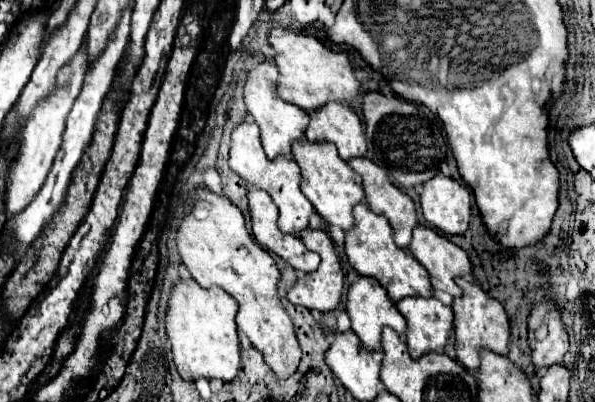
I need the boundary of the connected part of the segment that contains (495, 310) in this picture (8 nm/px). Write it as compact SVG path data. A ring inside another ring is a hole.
M459 278L457 284L463 290L463 296L453 300L455 352L457 352L457 360L465 368L477 372L479 364L481 364L481 352L483 350L491 350L491 352L495 352L499 356L507 356L509 354L511 326L509 326L509 318L507 318L503 306L497 300L493 300L491 296L487 296L485 290L477 282L469 282L469 280Z

